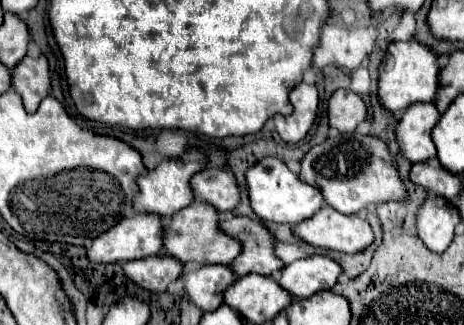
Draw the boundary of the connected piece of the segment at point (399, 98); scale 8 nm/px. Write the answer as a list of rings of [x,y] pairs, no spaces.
[[[415,39],[391,43],[381,65],[381,83],[379,83],[381,103],[391,113],[397,113],[407,105],[419,101],[433,101],[439,91],[439,71],[441,67],[437,63],[437,55],[427,45],[421,45]]]

